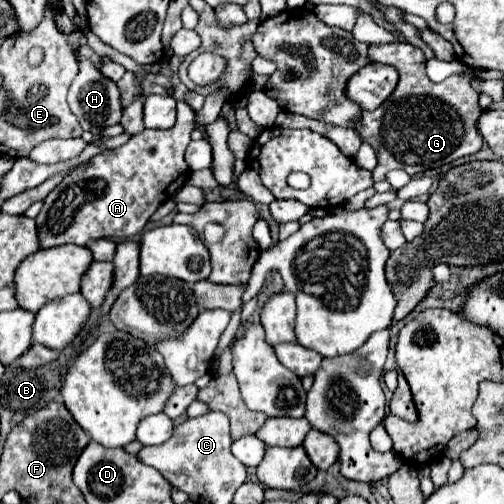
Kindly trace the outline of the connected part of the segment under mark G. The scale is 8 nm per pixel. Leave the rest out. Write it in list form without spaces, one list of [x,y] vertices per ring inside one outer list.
[[[409,43],[369,44],[368,56],[371,62],[391,64],[399,72],[399,84],[391,98],[373,112],[363,110],[355,126],[361,140],[371,144],[377,152],[377,166],[373,170],[375,182],[385,180],[387,172],[395,168],[417,176],[461,156],[479,152],[483,144],[477,132],[481,108],[477,104],[479,94],[469,86],[469,78],[451,76],[441,84],[431,82],[425,72],[423,52]]]

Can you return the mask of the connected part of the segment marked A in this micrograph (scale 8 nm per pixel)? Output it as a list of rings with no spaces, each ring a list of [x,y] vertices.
[[[177,102],[177,122],[169,130],[143,130],[127,144],[113,152],[101,152],[91,158],[87,166],[77,168],[69,174],[55,190],[43,200],[43,208],[37,214],[37,230],[41,236],[41,246],[63,246],[79,244],[85,246],[97,238],[125,240],[143,230],[151,214],[159,204],[169,200],[173,192],[185,184],[189,168],[183,158],[193,132],[191,106],[187,102]]]

